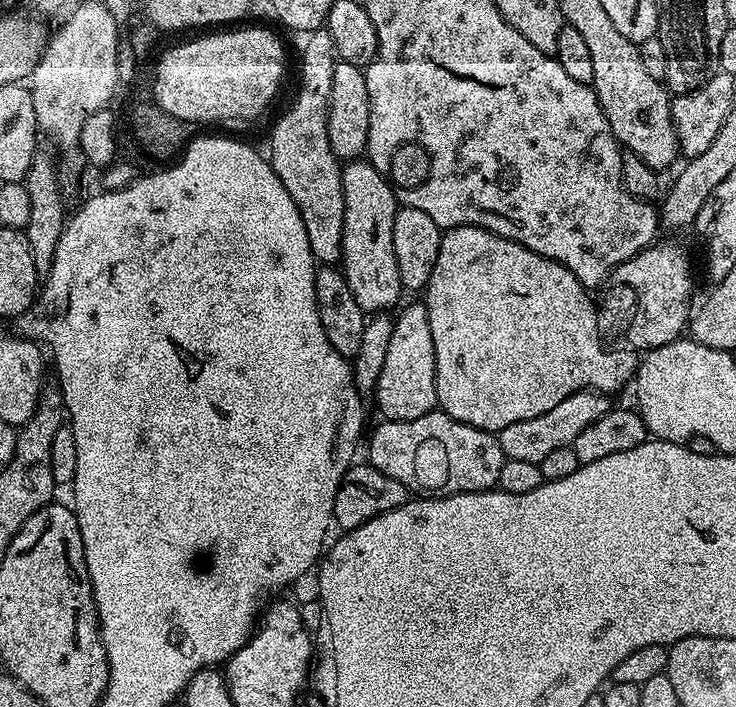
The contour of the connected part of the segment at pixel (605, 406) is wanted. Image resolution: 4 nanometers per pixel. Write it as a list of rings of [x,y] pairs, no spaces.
[[[581,390],[570,394],[570,398],[562,398],[546,414],[538,414],[538,418],[526,418],[522,422],[514,422],[514,426],[500,429],[498,439],[505,457],[518,462],[534,462],[540,464],[542,458],[549,456],[553,450],[571,448],[573,442],[598,418],[602,418],[610,410],[609,397],[595,390]]]

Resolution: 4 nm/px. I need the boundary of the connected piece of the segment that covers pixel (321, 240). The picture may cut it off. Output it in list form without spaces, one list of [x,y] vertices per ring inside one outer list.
[[[327,27],[316,28],[307,33],[304,49],[300,52],[300,89],[288,108],[276,120],[272,128],[272,156],[270,163],[278,182],[286,186],[286,194],[294,198],[298,214],[302,214],[302,226],[306,226],[306,238],[310,238],[310,250],[317,265],[336,266],[341,263],[342,222],[344,221],[344,195],[342,194],[342,164],[337,160],[328,137],[328,103],[330,86],[334,86],[334,70],[338,63],[334,50],[334,38],[330,38]]]

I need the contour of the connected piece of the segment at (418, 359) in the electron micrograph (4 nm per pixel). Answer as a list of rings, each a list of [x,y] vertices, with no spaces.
[[[424,302],[406,304],[395,313],[392,321],[394,334],[390,334],[386,362],[382,362],[382,374],[378,378],[374,393],[374,399],[380,407],[381,417],[384,420],[422,418],[437,407],[436,359],[434,358],[434,338],[430,334],[428,321],[428,306]]]

